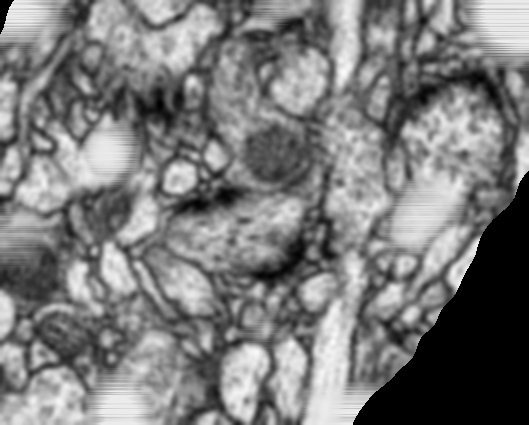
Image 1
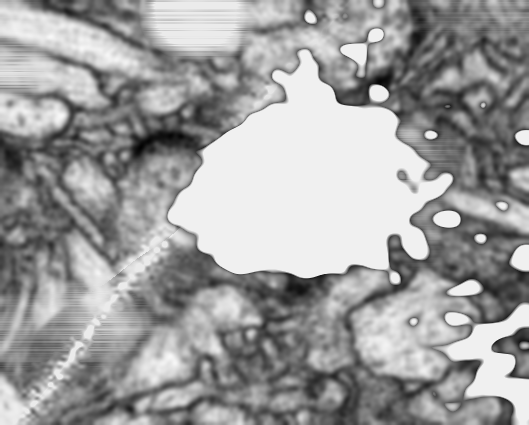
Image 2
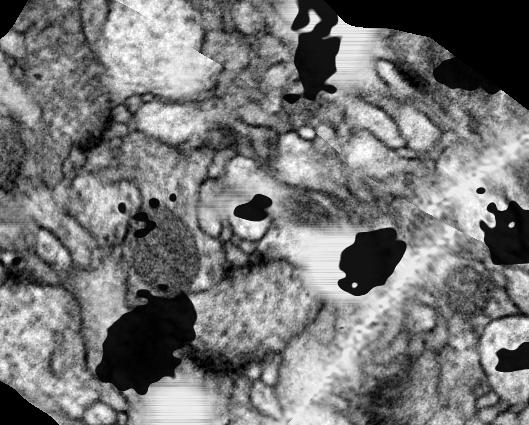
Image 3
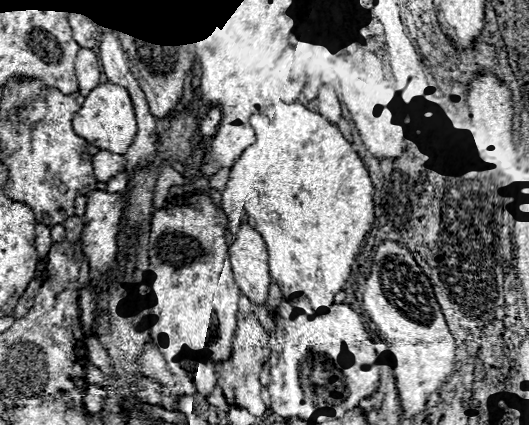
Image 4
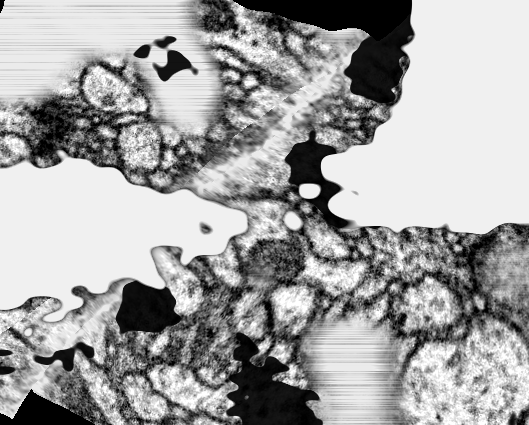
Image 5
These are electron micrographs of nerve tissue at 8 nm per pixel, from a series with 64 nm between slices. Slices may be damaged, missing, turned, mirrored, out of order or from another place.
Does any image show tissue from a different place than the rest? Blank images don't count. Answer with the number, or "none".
4

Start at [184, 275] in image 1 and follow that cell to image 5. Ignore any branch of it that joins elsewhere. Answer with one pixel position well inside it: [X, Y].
[138, 146]

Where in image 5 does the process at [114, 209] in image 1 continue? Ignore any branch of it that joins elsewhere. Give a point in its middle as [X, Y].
[274, 250]

